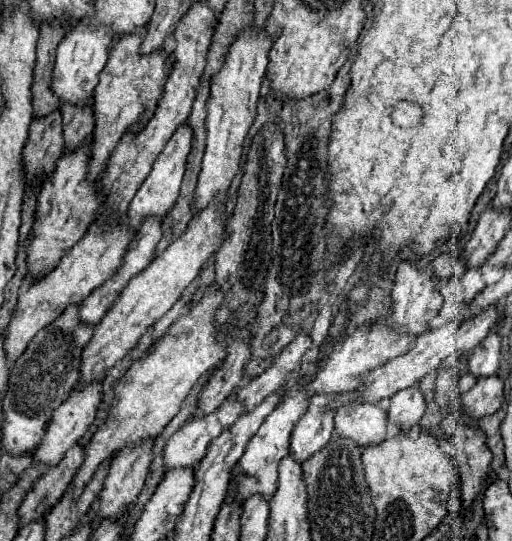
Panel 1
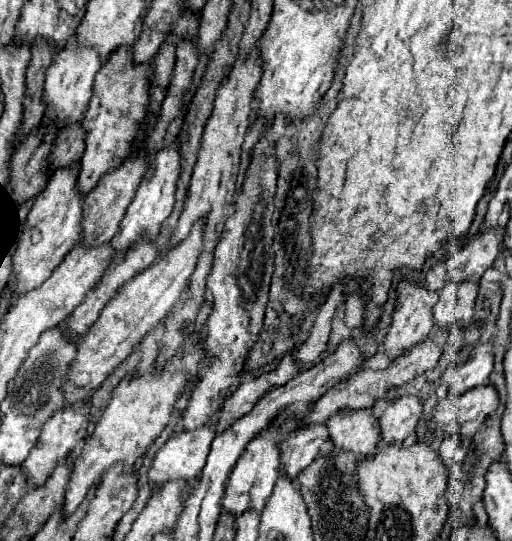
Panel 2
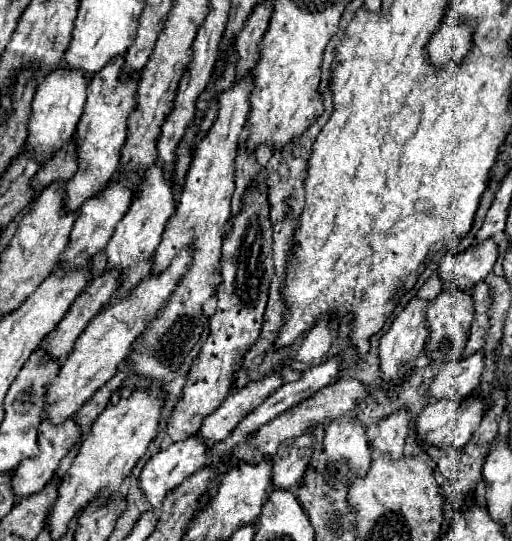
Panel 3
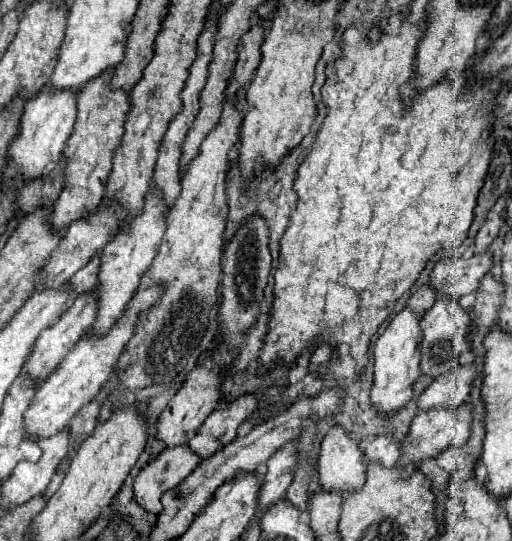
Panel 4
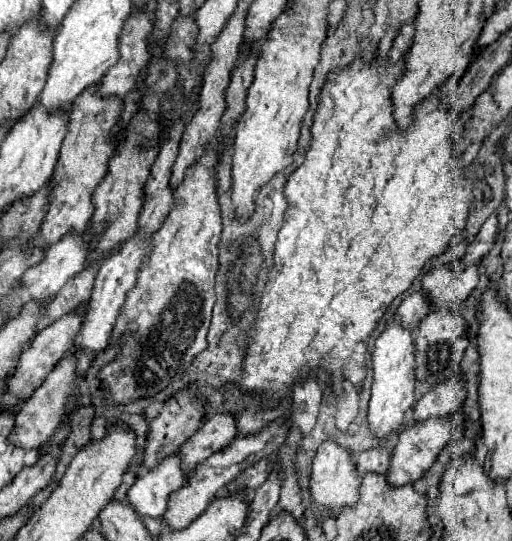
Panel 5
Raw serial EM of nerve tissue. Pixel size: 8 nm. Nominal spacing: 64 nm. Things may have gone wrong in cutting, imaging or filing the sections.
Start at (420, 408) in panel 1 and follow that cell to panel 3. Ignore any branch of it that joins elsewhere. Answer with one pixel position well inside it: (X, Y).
(394, 430)

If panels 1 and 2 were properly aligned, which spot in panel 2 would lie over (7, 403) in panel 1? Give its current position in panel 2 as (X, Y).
(7, 403)

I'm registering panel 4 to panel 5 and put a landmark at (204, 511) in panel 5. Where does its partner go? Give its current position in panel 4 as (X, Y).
(204, 511)

